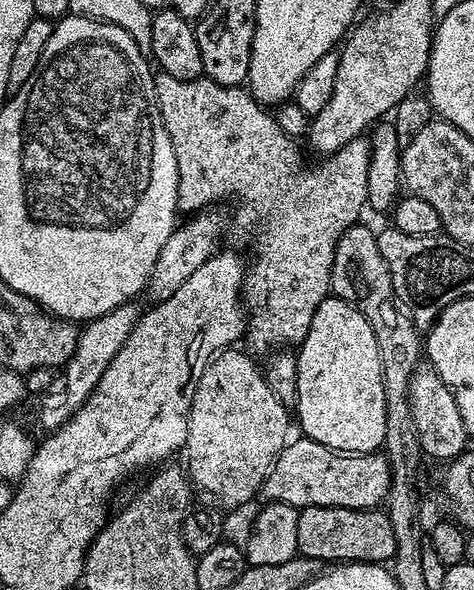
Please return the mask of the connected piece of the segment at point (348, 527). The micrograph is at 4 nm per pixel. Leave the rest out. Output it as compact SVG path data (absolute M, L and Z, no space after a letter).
M303 507L298 515L296 551L321 563L388 563L396 554L394 527L387 512L379 508Z

